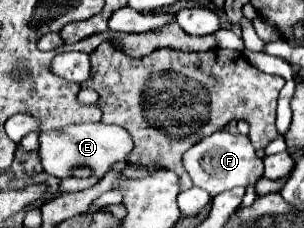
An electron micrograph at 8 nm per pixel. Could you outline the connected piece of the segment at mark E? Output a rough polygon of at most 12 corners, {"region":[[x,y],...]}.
{"region":[[97,124],[41,132],[43,170],[69,178],[87,168],[101,180],[127,162],[125,128]]}

